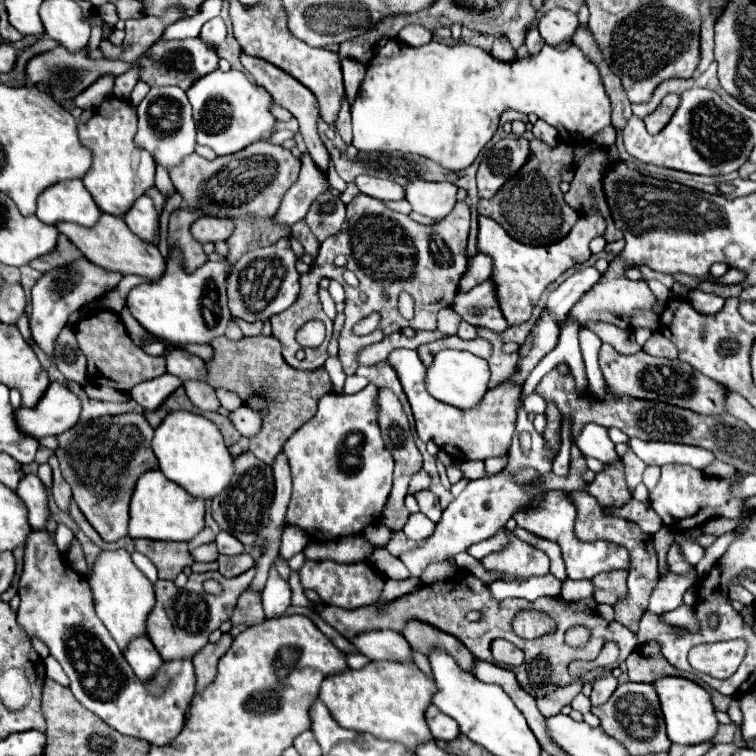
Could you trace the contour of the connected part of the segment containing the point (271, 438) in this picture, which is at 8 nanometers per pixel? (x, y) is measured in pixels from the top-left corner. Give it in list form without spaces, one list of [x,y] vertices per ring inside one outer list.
[[[220,336],[212,340],[212,348],[216,354],[214,360],[208,362],[208,384],[212,384],[212,388],[226,388],[236,392],[246,406],[262,412],[264,426],[258,436],[250,438],[248,448],[256,458],[272,464],[276,452],[282,450],[290,434],[294,434],[306,420],[316,414],[318,400],[330,392],[330,378],[326,370],[292,370],[292,366],[284,364],[284,358],[280,356],[280,342],[274,336],[252,336],[236,342]]]

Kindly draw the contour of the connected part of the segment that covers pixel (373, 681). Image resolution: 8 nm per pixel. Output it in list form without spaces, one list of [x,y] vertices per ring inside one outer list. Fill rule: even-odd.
[[[388,660],[370,662],[362,670],[328,676],[320,688],[320,700],[340,726],[354,732],[368,732],[380,740],[404,744],[406,748],[412,748],[412,752],[416,752],[420,744],[434,740],[424,720],[424,712],[432,704],[434,694],[434,682],[426,678],[416,664]]]

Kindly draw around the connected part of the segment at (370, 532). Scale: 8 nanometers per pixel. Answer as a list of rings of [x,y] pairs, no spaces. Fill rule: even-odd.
[[[372,524],[364,530],[364,538],[370,540],[374,546],[386,546],[390,542],[392,530],[386,528],[384,524]]]

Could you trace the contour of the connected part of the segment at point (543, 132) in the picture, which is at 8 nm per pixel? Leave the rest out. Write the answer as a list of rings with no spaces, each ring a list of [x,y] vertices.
[[[538,120],[538,122],[534,124],[532,134],[534,134],[534,138],[546,142],[548,146],[556,146],[556,144],[558,144],[558,132],[556,132],[556,128],[552,128],[550,124],[546,124],[546,122],[542,122],[542,120]]]

